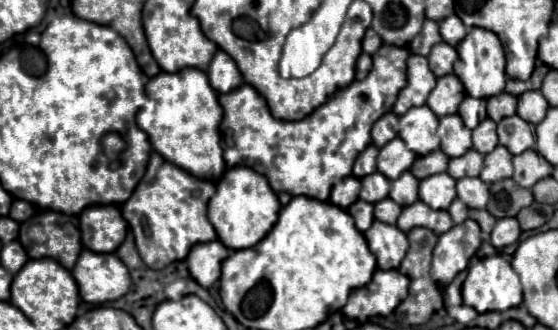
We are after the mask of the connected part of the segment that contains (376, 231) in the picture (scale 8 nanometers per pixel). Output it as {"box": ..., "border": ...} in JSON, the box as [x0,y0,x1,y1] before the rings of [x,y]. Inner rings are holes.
{"box":[365,220,409,270],"border":[[[375,220],[373,226],[365,232],[365,240],[369,244],[369,250],[377,258],[377,268],[381,270],[399,268],[409,248],[405,232],[401,232],[397,226],[387,226],[379,220]]]}

